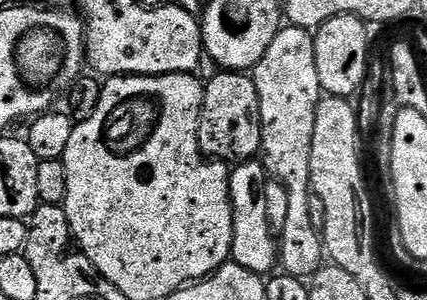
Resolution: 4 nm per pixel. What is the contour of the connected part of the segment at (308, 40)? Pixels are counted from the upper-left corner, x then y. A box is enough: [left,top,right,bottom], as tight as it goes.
[253,25,325,280]

